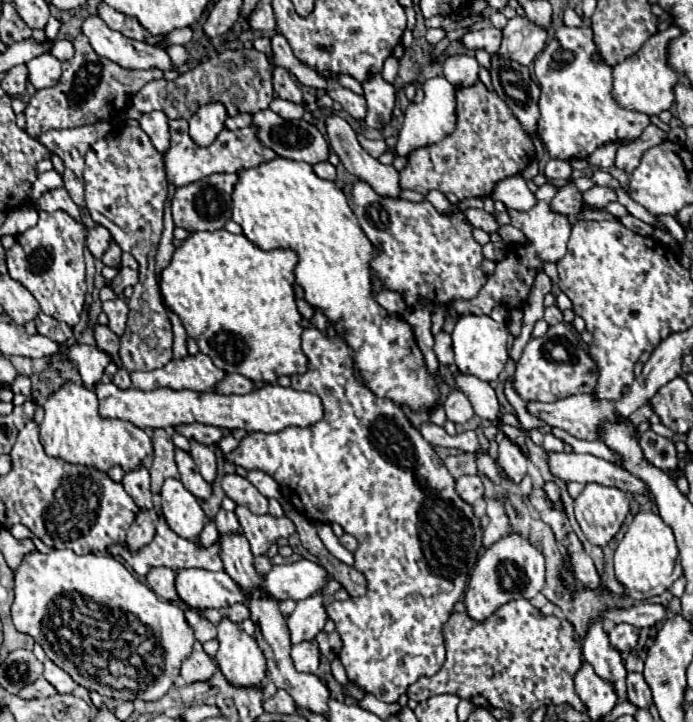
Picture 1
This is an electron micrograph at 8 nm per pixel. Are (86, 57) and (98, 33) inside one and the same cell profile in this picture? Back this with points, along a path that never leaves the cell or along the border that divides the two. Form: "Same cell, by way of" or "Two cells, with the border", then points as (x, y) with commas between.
Two cells, with the border (82, 32), (89, 38), (91, 47), (93, 47), (97, 55), (110, 59), (123, 69), (145, 70), (157, 68), (164, 72)

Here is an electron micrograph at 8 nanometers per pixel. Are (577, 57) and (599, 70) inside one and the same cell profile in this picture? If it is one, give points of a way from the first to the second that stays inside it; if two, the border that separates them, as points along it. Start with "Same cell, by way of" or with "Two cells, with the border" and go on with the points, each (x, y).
Same cell, by way of (586, 67)

